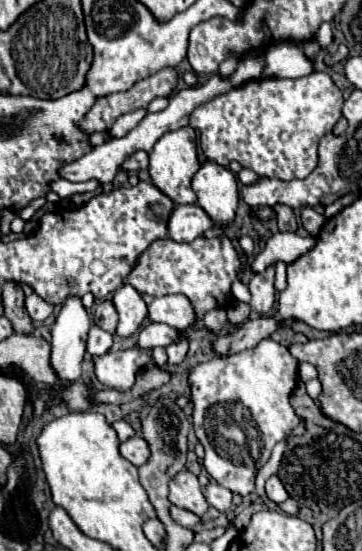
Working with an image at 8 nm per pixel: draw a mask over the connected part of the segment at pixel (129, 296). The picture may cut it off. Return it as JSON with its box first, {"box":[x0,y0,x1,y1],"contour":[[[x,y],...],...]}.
{"box":[112,284,148,338],"contour":[[[124,284],[114,292],[112,302],[114,302],[114,306],[116,306],[118,314],[120,314],[116,334],[122,336],[122,338],[128,338],[128,336],[136,334],[138,328],[142,326],[144,318],[148,316],[146,302],[138,294],[138,290],[134,286],[130,286],[130,284]]]}

